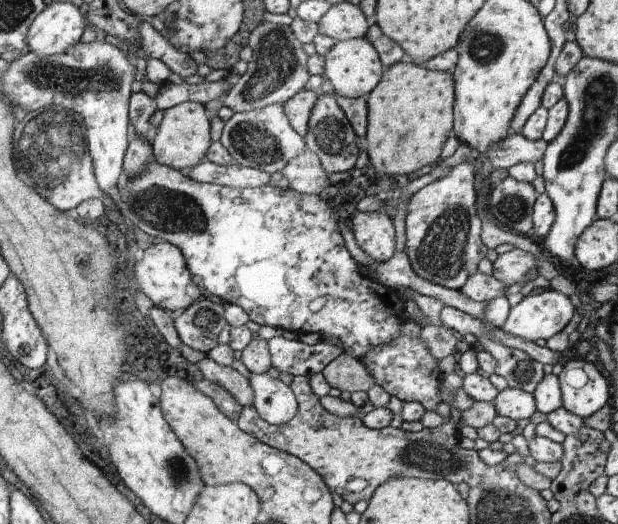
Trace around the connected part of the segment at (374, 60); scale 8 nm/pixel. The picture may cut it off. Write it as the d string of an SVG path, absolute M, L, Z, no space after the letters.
M353 38L336 43L325 57L324 74L333 83L335 95L346 98L366 97L382 81L383 65L375 47L367 38Z

